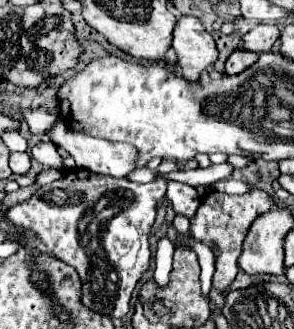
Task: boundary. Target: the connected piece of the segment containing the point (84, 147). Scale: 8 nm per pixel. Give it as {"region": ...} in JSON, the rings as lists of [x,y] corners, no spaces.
{"region":[[[58,121],[46,137],[64,147],[76,161],[78,169],[88,169],[102,175],[126,177],[136,169],[136,147],[124,143],[112,143],[96,137],[88,137],[84,133],[76,133]]]}

